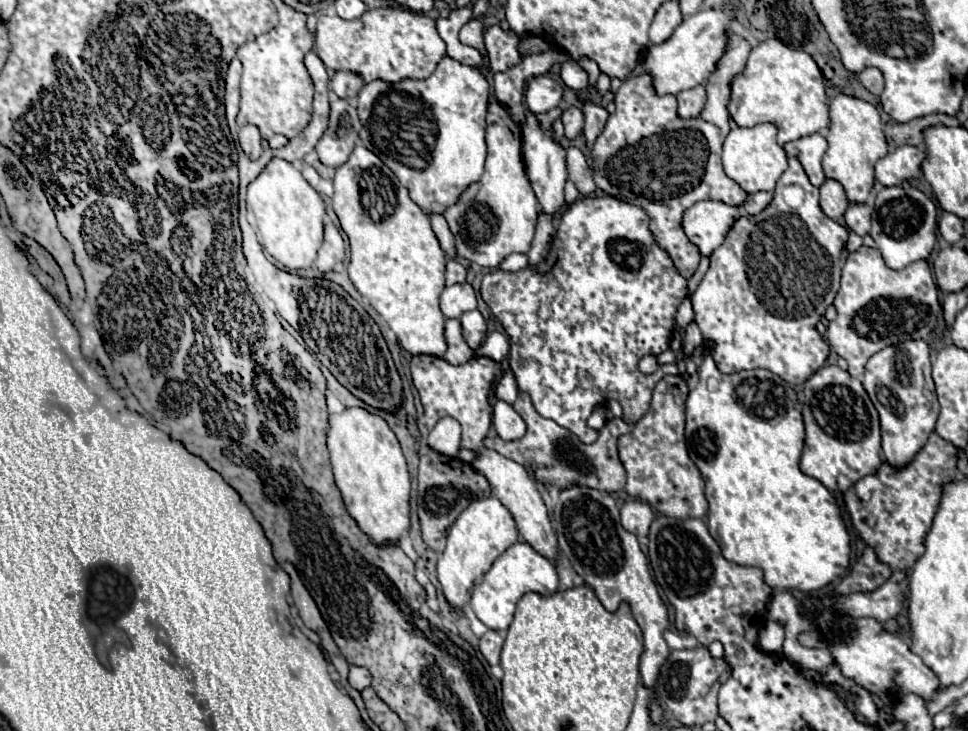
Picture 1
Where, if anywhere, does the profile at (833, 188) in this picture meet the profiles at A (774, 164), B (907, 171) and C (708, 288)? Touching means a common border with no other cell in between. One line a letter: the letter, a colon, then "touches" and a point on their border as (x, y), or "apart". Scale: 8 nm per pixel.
A: apart
B: apart
C: touches (822, 210)

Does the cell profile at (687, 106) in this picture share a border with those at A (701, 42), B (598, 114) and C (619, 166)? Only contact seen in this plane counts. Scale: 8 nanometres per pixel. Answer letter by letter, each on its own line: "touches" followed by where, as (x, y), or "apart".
A: touches (690, 88)
B: apart
C: touches (700, 112)

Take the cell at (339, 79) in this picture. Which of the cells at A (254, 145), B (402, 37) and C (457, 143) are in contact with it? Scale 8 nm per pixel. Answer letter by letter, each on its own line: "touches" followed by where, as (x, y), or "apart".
A: apart
B: touches (352, 73)
C: touches (359, 91)

